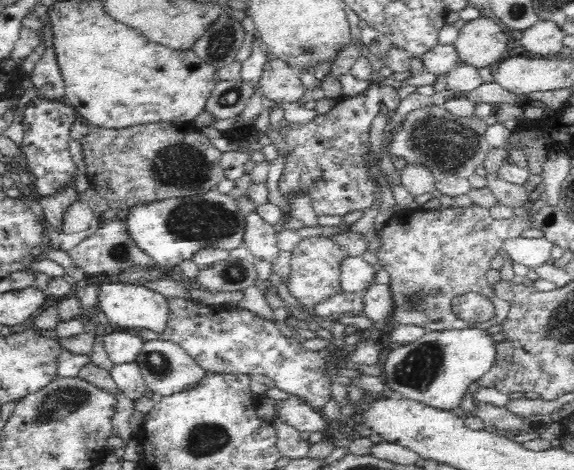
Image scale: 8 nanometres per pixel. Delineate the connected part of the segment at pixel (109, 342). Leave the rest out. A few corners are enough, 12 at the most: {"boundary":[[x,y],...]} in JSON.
{"boundary":[[111,331],[104,348],[114,364],[134,362],[145,342]]}

